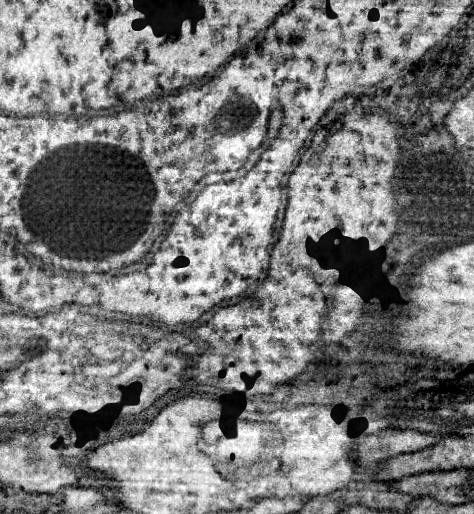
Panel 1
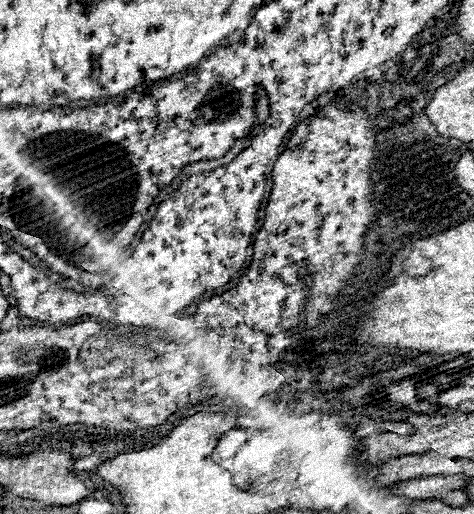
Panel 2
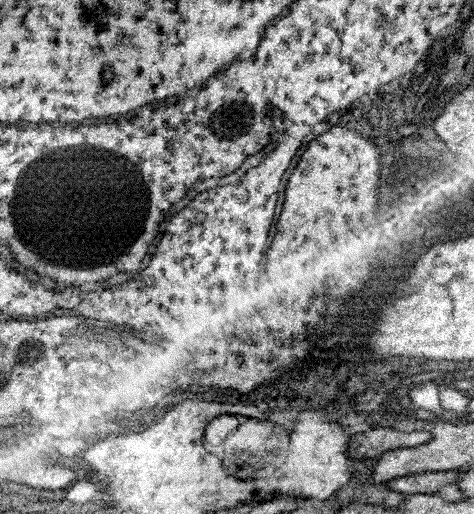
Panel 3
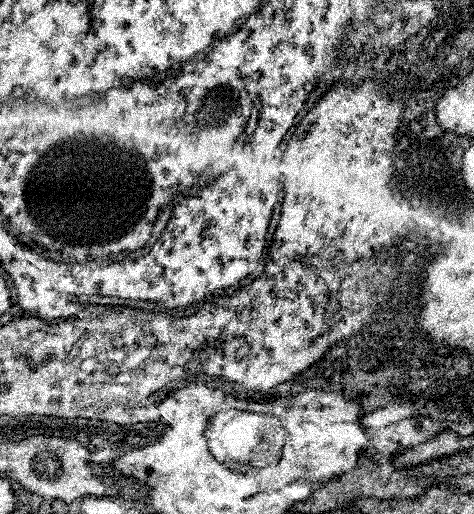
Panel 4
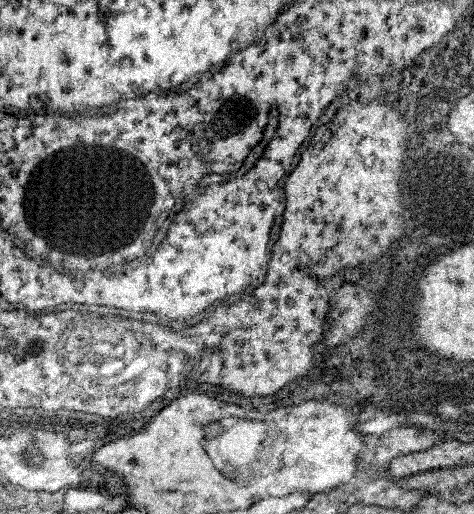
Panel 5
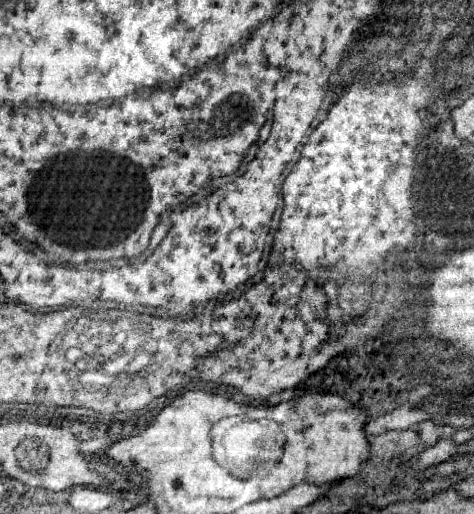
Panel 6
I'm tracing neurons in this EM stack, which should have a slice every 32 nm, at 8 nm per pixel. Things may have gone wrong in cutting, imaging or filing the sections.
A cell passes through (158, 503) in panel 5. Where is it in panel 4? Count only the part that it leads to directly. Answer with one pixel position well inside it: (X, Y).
(185, 475)

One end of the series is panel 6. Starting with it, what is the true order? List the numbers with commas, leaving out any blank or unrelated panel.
6, 4, 5, 1, 2, 3

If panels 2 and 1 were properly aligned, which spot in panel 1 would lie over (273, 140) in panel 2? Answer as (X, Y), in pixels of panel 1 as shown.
(291, 151)

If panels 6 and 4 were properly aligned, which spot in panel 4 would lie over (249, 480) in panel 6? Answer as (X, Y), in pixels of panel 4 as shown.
(248, 473)

